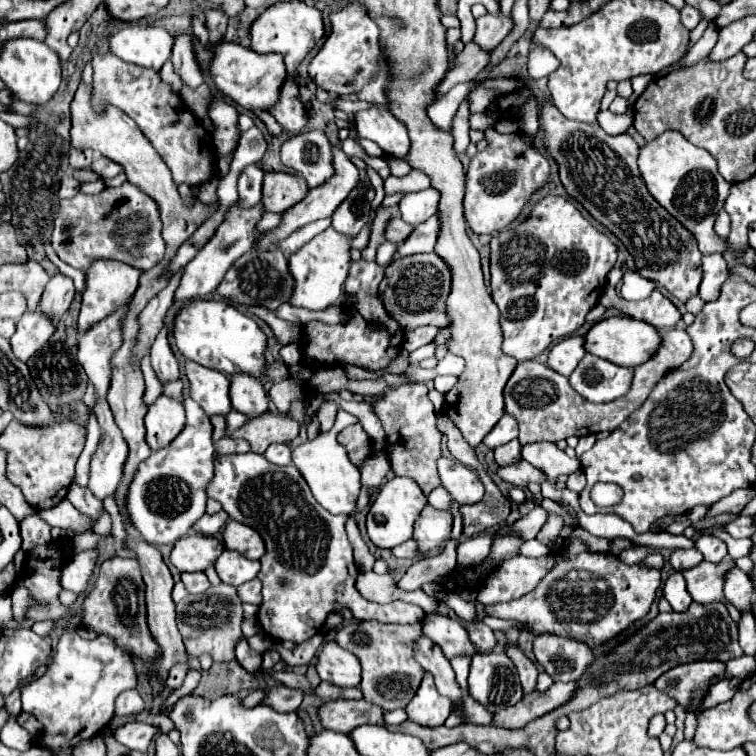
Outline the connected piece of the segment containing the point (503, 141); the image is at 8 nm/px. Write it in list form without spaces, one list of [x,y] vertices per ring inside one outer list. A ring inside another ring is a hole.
[[[487,129],[485,139],[489,141],[487,149],[479,151],[471,159],[463,205],[465,205],[465,219],[473,229],[473,233],[495,235],[507,229],[511,223],[515,223],[523,207],[531,201],[531,197],[547,185],[551,165],[549,159],[523,133],[501,135],[493,129]]]

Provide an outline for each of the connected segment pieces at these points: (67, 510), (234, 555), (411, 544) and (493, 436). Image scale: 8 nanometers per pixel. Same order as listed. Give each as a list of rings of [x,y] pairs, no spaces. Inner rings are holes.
[[[63,499],[57,507],[53,507],[53,509],[49,509],[49,511],[43,511],[41,517],[43,517],[45,521],[49,521],[51,527],[69,529],[69,531],[73,531],[75,535],[93,531],[93,527],[95,527],[95,521],[91,521],[91,519],[85,517],[85,515],[81,515],[67,499]]]
[[[223,549],[223,553],[215,561],[215,567],[217,567],[217,573],[219,573],[221,581],[229,583],[229,585],[235,585],[235,587],[239,587],[241,583],[257,577],[257,573],[261,569],[259,561],[247,559],[239,551],[229,551],[229,549]]]
[[[412,538],[409,541],[391,549],[396,558],[413,559],[418,555],[417,542]]]
[[[503,415],[499,421],[497,421],[497,425],[491,429],[491,433],[483,439],[483,443],[489,447],[489,449],[495,449],[495,447],[499,447],[499,445],[503,445],[503,443],[507,443],[507,441],[511,441],[511,439],[515,439],[517,437],[517,421],[511,417],[511,415]]]

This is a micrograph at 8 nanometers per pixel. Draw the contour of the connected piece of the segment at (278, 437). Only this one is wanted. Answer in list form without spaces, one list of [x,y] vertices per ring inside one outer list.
[[[297,401],[285,417],[267,411],[261,419],[249,419],[241,429],[231,433],[231,439],[245,439],[253,453],[263,453],[271,443],[289,443],[303,425],[303,409],[303,401]]]

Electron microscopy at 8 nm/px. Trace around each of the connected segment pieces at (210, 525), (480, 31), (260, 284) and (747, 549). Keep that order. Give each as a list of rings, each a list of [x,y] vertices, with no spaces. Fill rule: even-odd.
[[[219,511],[219,513],[215,513],[215,515],[205,513],[205,515],[193,525],[193,529],[195,529],[197,533],[201,533],[201,535],[215,535],[215,533],[221,531],[221,527],[225,525],[227,517],[229,517],[229,515],[227,515],[225,511]]]
[[[483,15],[477,19],[477,31],[473,37],[473,43],[477,43],[483,51],[495,49],[513,29],[513,19],[499,15]]]
[[[281,249],[245,253],[227,271],[225,279],[217,287],[217,293],[227,297],[233,303],[241,303],[241,305],[247,305],[247,307],[249,305],[261,305],[261,307],[275,311],[279,305],[287,303],[293,295],[293,275],[289,273],[287,257],[283,255]]]
[[[715,531],[713,535],[727,541],[729,557],[731,557],[731,559],[739,559],[739,557],[749,557],[749,555],[751,555],[751,549],[753,549],[753,541],[751,541],[751,539],[733,539],[733,537],[731,537],[729,533],[725,533],[725,531]]]

